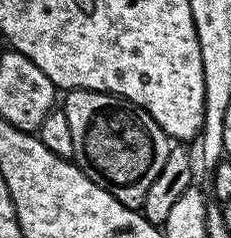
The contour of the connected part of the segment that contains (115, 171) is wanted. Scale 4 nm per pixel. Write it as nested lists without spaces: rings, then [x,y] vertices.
[[[70,90],[64,95],[63,109],[75,144],[72,161],[99,188],[111,192],[119,204],[140,210],[147,188],[155,184],[155,176],[167,164],[171,139],[151,120],[143,108],[119,94],[104,94],[94,90]]]

